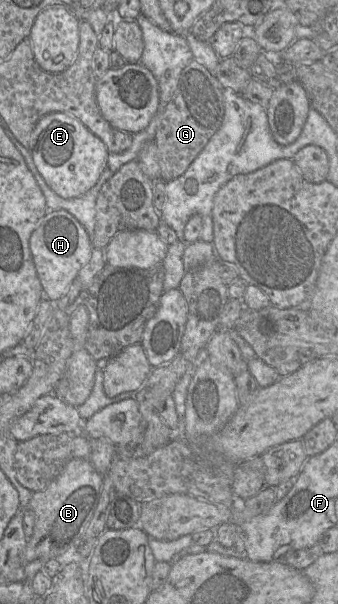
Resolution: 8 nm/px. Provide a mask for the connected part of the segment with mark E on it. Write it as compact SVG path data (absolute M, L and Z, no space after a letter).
M66 113L42 117L32 132L28 150L47 185L64 199L77 198L89 191L107 167L109 156L104 142Z

